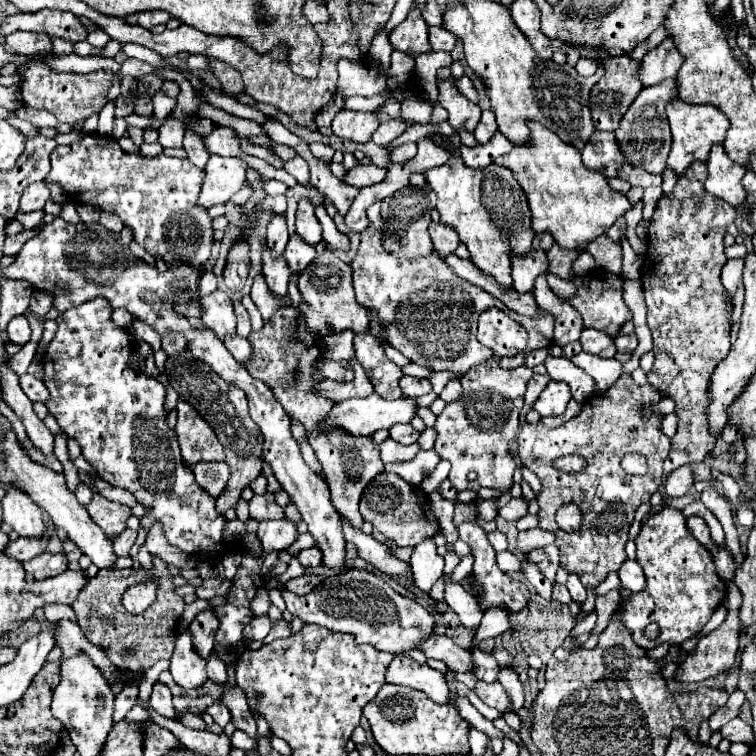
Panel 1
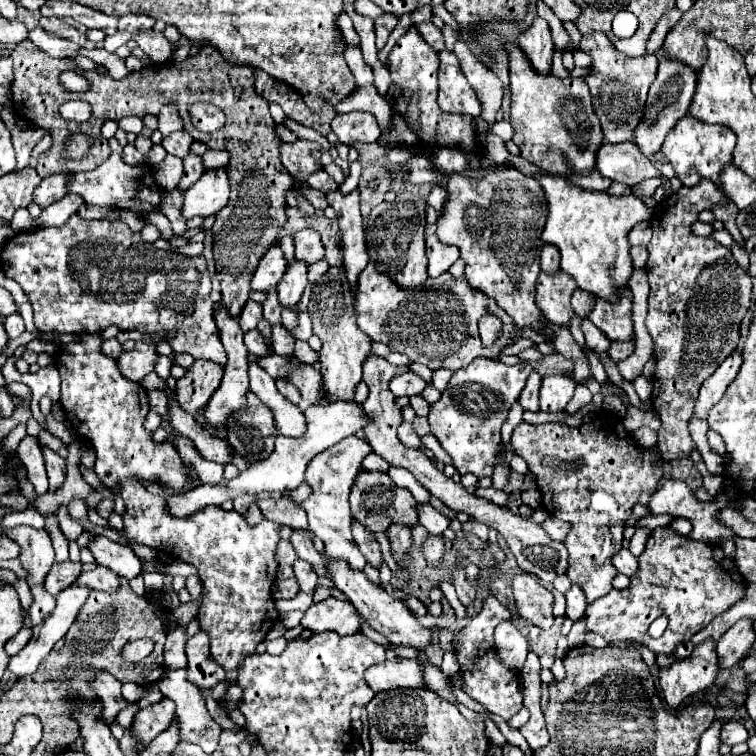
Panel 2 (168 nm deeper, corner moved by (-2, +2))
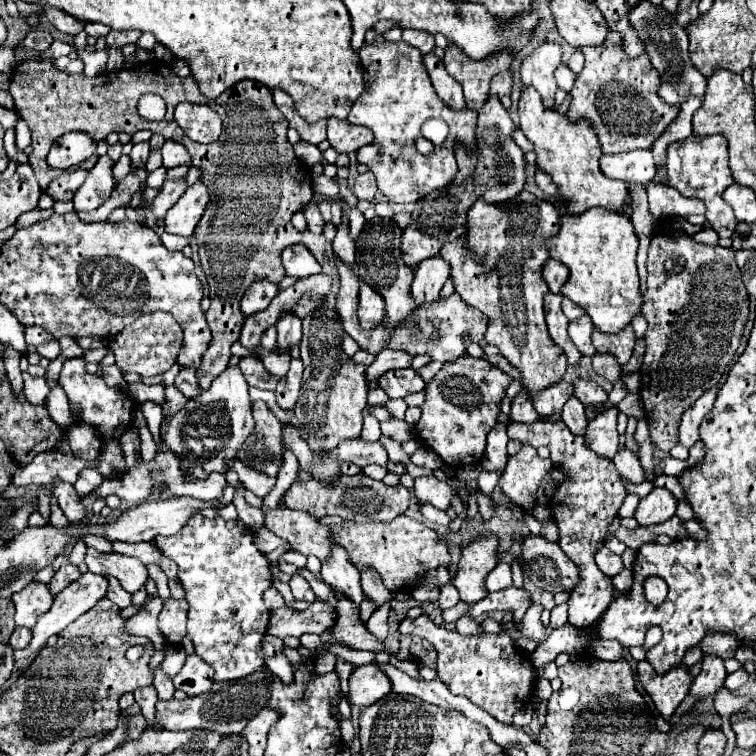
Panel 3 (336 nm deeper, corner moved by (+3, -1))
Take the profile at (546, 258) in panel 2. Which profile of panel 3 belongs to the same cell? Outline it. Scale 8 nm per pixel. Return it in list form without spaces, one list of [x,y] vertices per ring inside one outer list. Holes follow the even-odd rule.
[[[549,259],[545,265],[543,265],[543,279],[547,281],[549,285],[549,291],[551,293],[559,293],[561,285],[567,281],[569,273],[567,273],[567,267],[555,259]]]

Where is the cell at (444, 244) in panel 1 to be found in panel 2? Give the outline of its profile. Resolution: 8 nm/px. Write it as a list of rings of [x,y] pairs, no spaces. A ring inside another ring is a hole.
[[[436,234],[426,238],[426,256],[428,256],[428,276],[438,278],[440,274],[448,272],[450,266],[460,258],[456,246],[444,246]]]

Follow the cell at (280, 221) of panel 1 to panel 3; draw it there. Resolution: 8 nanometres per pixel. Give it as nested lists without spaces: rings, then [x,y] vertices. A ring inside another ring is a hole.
[[[255,281],[255,285],[251,285],[241,299],[241,311],[245,313],[245,317],[257,311],[263,311],[277,293],[279,293],[279,287],[275,283]]]

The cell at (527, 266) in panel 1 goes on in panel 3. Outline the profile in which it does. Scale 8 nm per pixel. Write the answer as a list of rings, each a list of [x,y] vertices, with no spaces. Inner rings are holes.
[[[547,293],[545,297],[545,317],[547,317],[547,327],[549,327],[549,335],[551,339],[555,341],[555,345],[559,345],[565,355],[567,355],[567,361],[569,365],[575,365],[579,359],[581,359],[581,353],[579,349],[575,349],[573,341],[569,339],[567,335],[567,317],[563,315],[563,309],[561,309],[561,301],[563,301],[563,295],[561,293]]]

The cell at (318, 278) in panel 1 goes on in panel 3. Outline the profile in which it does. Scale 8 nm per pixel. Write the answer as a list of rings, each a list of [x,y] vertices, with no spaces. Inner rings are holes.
[[[317,309],[303,319],[301,359],[305,363],[305,373],[295,405],[295,425],[315,451],[329,451],[345,439],[359,437],[363,427],[361,413],[367,405],[365,365],[355,363],[349,355],[345,355],[343,333],[345,331],[337,313],[325,315],[323,309]]]

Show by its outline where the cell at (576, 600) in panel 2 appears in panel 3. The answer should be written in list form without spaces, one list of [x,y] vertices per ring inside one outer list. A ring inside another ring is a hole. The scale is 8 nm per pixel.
[[[567,603],[555,605],[555,609],[551,611],[551,627],[557,629],[557,627],[561,627],[565,623],[567,623]]]

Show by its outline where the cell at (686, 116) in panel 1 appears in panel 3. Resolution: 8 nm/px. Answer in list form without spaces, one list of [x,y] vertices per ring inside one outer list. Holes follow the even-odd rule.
[[[691,135],[683,141],[671,143],[667,147],[667,175],[669,175],[669,185],[675,187],[681,195],[685,197],[697,197],[707,205],[707,221],[709,225],[719,233],[721,239],[731,237],[735,233],[737,219],[733,215],[731,205],[723,201],[723,189],[733,183],[731,169],[729,169],[729,153],[727,153],[727,139],[719,135]]]

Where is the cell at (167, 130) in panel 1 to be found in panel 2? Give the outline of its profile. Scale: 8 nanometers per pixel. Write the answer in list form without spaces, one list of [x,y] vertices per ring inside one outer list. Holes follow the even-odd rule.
[[[180,130],[180,132],[172,132],[170,136],[166,136],[162,140],[162,146],[168,154],[172,156],[178,156],[178,158],[184,158],[188,152],[190,152],[190,144],[192,144],[192,136],[186,132],[186,130]]]

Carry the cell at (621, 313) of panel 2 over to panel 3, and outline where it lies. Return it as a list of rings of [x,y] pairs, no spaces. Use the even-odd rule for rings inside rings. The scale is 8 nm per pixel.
[[[627,325],[627,329],[621,329],[619,333],[599,333],[597,329],[593,329],[591,337],[599,353],[615,355],[621,365],[629,361],[635,347],[635,331],[631,329],[631,325]]]

